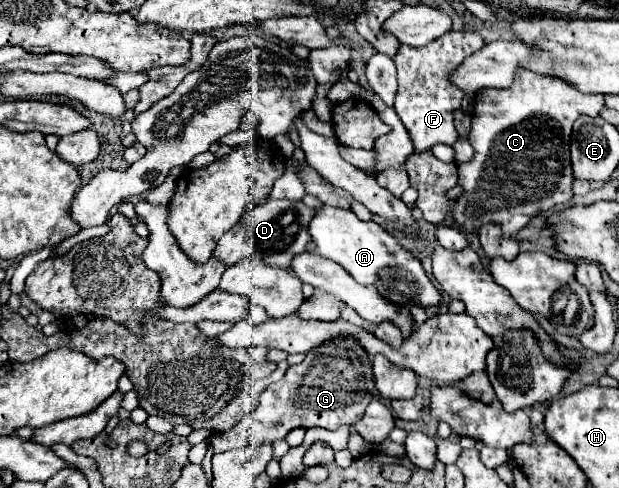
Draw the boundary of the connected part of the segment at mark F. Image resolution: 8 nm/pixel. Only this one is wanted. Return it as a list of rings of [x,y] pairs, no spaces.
[[[450,31],[440,39],[432,41],[424,47],[408,47],[400,45],[398,55],[394,57],[398,69],[398,93],[394,111],[402,119],[412,143],[414,153],[426,153],[436,143],[452,145],[458,139],[454,129],[454,111],[460,109],[462,91],[448,81],[448,73],[454,71],[468,55],[478,51],[484,45],[484,39],[474,33],[456,33]]]

